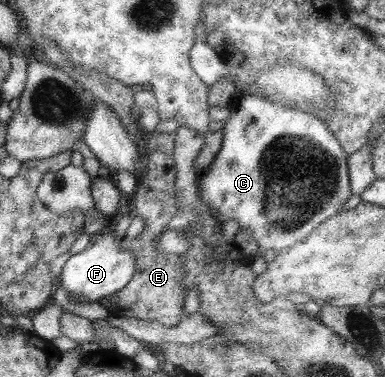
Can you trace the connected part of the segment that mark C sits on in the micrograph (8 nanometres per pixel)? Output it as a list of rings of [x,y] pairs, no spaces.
[[[256,94],[246,95],[246,97],[238,98],[231,107],[230,117],[224,121],[224,126],[220,129],[222,132],[222,145],[220,151],[216,153],[216,157],[212,159],[210,165],[198,173],[197,194],[201,201],[216,212],[216,220],[221,225],[226,220],[236,221],[238,228],[242,228],[249,233],[252,241],[256,243],[259,252],[270,249],[274,253],[292,247],[297,241],[304,239],[312,230],[314,230],[324,219],[341,212],[342,205],[351,195],[349,188],[349,175],[347,170],[347,155],[338,141],[333,137],[333,133],[314,115],[303,113],[292,108],[284,108],[284,106],[274,105],[268,102],[266,98]]]

